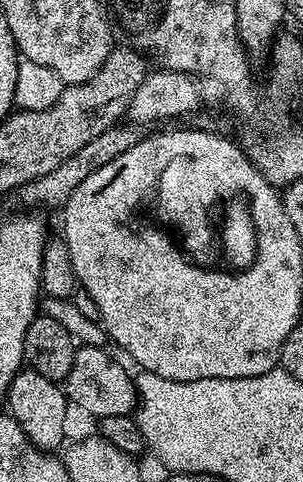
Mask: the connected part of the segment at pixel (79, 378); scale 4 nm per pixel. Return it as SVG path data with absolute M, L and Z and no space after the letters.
M78 345L73 351L73 362L63 379L63 393L93 420L105 417L132 415L139 402L134 375L128 374L115 359L100 346Z

